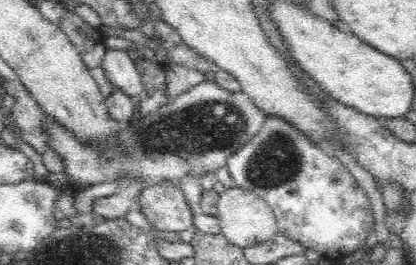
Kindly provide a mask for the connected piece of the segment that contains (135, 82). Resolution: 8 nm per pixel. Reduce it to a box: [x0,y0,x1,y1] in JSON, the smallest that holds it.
[102,49,144,97]

